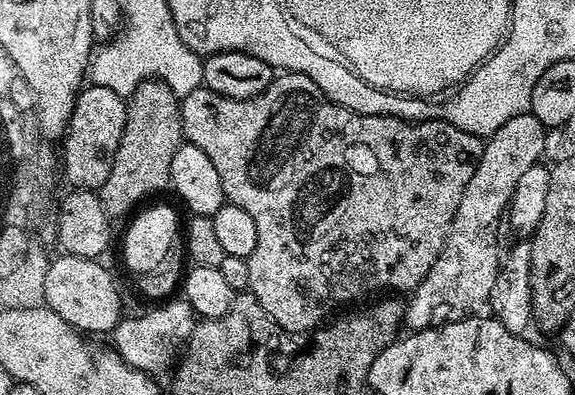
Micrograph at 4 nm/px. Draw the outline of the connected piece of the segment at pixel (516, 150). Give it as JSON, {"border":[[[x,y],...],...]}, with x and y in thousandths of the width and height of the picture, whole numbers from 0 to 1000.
{"border":[[[917,286],[890,296],[890,306],[877,306],[877,316],[840,359],[828,438],[821,438],[814,471],[807,476],[807,499],[800,499],[800,522],[793,527],[793,549],[765,651],[758,671],[744,681],[744,701],[737,701],[711,749],[713,767],[710,757],[704,770],[703,818],[715,841],[819,805],[852,767],[870,668],[866,572],[871,565],[875,572],[904,448],[939,413],[941,392],[950,382],[950,342],[950,319],[930,291]]]}

